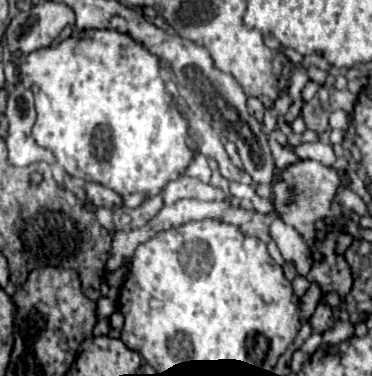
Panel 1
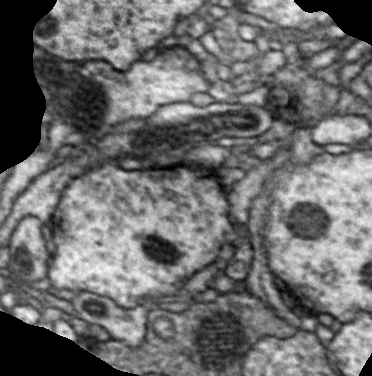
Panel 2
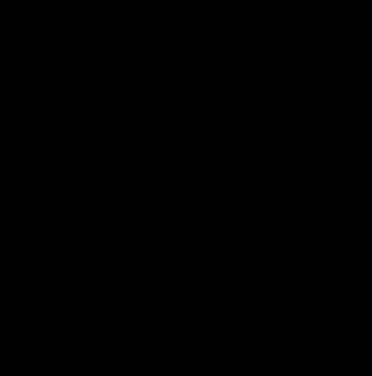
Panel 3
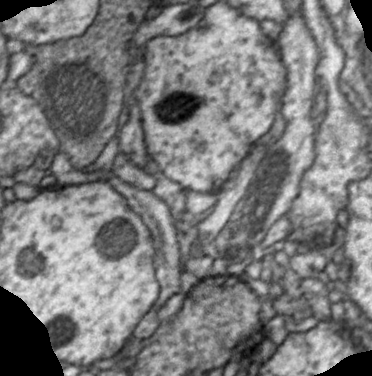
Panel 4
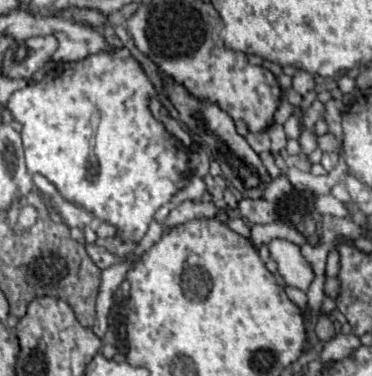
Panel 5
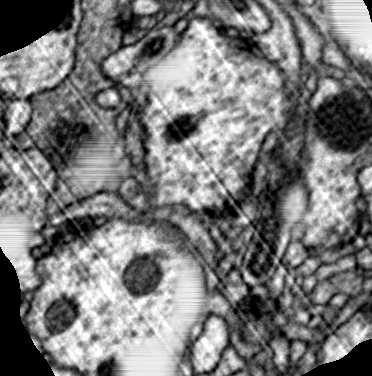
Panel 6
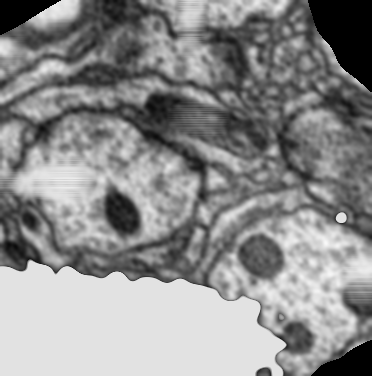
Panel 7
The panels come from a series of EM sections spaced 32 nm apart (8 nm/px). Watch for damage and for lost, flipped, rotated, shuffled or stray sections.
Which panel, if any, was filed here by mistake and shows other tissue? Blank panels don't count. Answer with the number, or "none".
none

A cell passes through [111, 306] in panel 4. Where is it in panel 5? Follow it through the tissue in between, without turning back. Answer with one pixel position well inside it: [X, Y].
[230, 324]

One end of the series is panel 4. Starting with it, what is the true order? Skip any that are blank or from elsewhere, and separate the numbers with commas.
4, 7, 1, 2, 6, 5

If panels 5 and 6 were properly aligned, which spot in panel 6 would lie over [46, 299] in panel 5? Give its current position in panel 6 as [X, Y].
[47, 159]

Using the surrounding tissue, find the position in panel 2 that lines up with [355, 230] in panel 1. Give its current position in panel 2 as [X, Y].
[355, 67]

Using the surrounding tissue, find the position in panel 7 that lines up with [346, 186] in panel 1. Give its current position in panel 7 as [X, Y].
[348, 113]

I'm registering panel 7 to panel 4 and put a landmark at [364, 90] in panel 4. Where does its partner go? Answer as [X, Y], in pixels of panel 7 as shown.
[77, 32]

